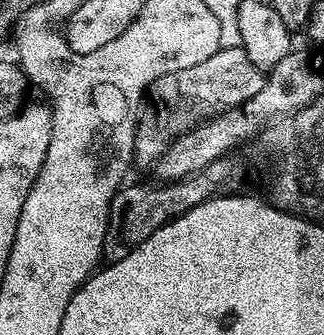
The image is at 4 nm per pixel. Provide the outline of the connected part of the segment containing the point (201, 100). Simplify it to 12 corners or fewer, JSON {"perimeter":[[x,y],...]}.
{"perimeter":[[239,46],[158,78],[150,96],[212,114],[245,104],[266,82]]}

